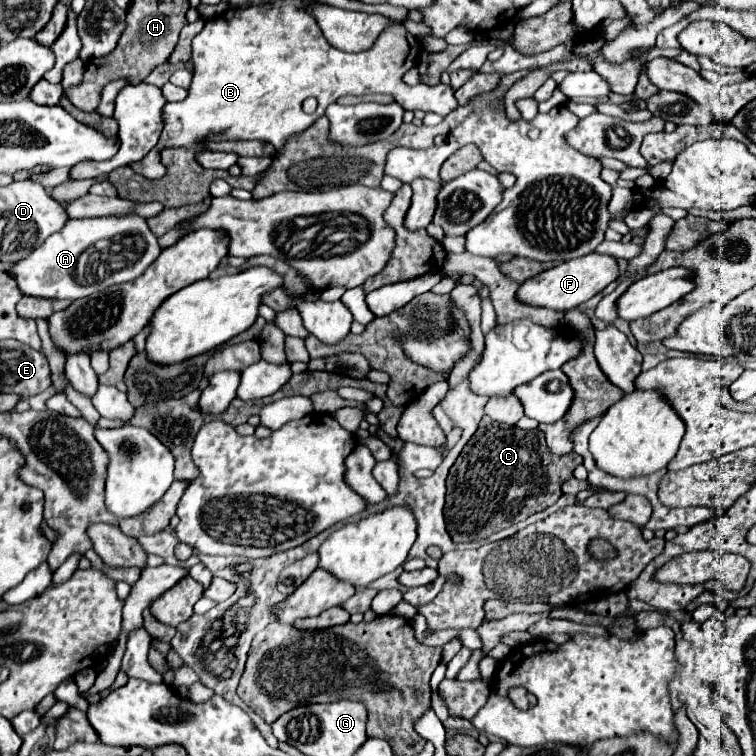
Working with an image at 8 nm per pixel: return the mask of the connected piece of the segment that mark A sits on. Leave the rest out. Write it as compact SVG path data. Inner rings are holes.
M130 212L124 216L98 216L98 218L72 218L66 226L52 234L30 256L16 262L8 274L16 280L24 296L76 300L84 292L102 290L114 284L136 280L158 258L160 246L156 236L146 224L146 218ZM98 240L110 240L108 250L88 250Z

